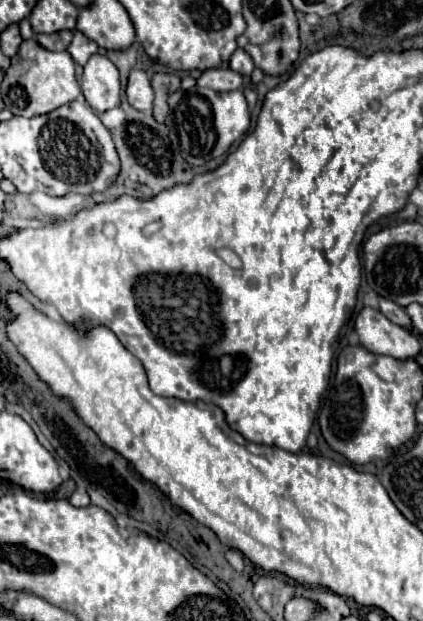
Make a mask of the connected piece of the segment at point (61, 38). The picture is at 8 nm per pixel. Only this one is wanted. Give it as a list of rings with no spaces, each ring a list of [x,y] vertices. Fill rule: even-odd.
[[[57,31],[53,35],[37,35],[37,41],[49,51],[65,51],[67,45],[71,43],[71,37],[73,37],[71,31]]]

